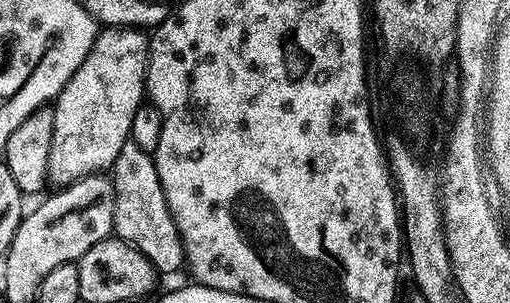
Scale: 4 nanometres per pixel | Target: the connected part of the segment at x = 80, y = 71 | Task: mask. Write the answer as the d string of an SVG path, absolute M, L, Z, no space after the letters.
M107 27L96 36L85 63L73 71L69 83L53 102L53 143L49 147L47 180L52 186L68 187L83 177L93 177L110 170L121 155L121 147L131 136L133 117L145 101L147 83L147 51L149 37L135 27Z

